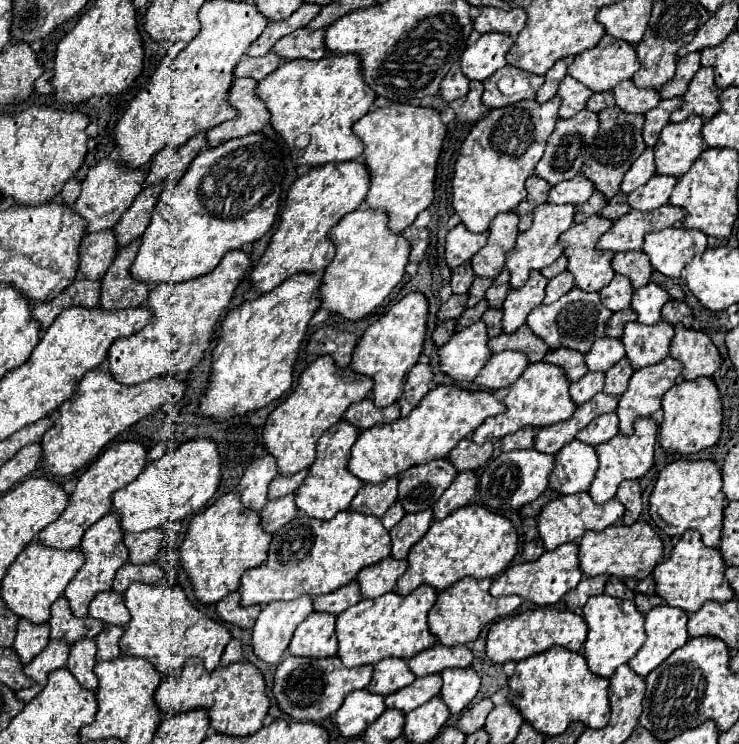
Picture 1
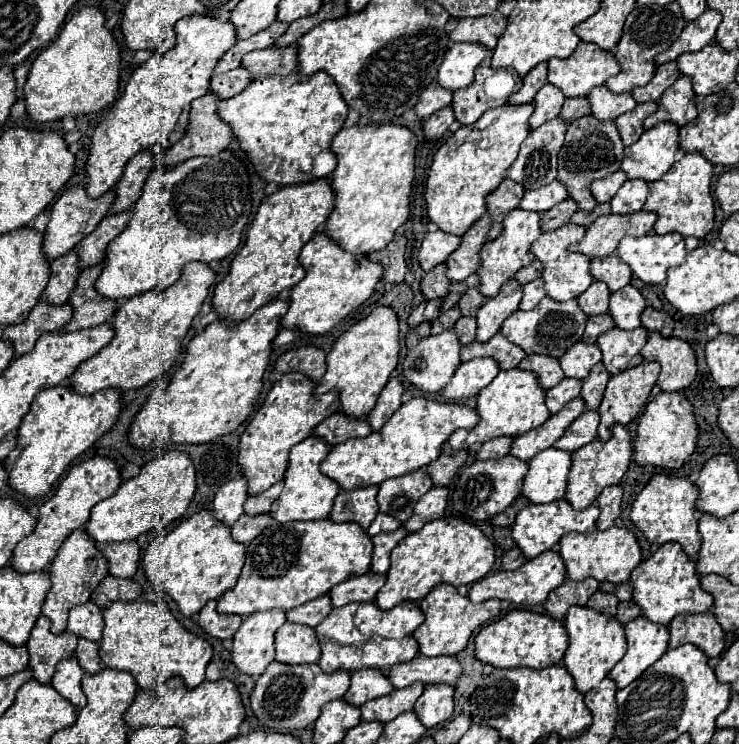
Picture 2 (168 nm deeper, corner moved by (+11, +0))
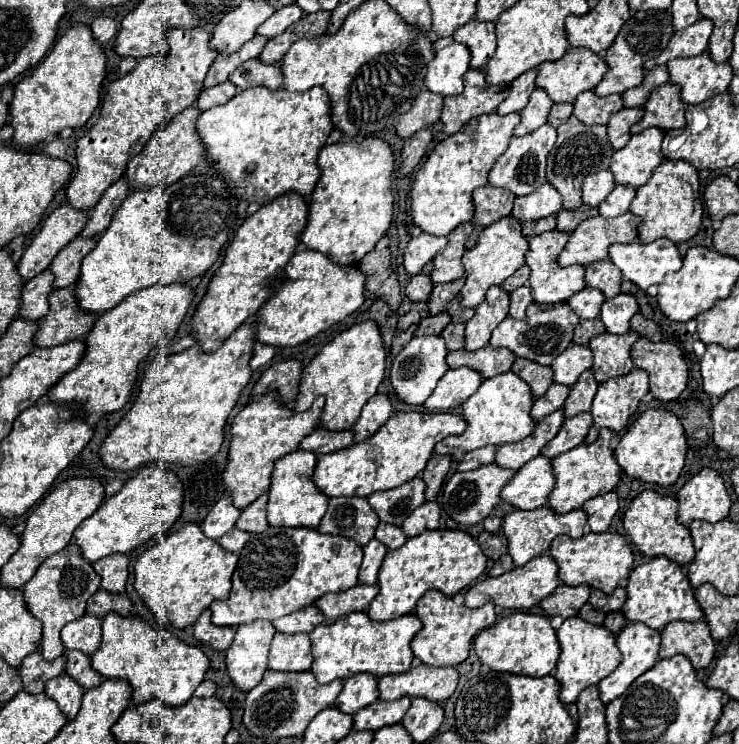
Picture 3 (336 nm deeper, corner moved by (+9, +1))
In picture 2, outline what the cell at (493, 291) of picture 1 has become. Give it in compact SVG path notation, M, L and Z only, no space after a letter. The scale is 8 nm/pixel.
M473 287L473 289L467 289L465 295L459 299L459 309L461 309L463 315L475 317L485 301L487 301L487 297L481 295L481 291L477 287Z

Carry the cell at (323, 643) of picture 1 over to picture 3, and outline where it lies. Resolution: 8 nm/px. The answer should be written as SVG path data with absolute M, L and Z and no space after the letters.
M281 634L271 640L267 668L275 672L307 672L311 668L311 640L307 634Z

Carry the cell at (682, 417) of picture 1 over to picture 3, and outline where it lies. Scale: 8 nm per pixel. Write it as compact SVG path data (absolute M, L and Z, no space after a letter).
M649 408L627 428L613 454L617 464L629 478L659 486L671 486L679 478L685 464L685 450L687 444L679 418L667 410Z

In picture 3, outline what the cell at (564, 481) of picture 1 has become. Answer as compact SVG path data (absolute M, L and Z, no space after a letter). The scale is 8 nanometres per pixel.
M539 454L527 462L511 482L501 490L501 500L515 506L517 510L535 510L547 506L547 496L555 486L551 458Z

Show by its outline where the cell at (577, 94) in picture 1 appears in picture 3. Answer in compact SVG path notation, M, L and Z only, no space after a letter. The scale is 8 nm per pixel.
M535 88L527 106L521 110L521 122L519 122L519 126L515 126L513 134L515 136L525 136L525 134L537 130L539 126L543 126L547 122L551 106L553 106L553 102L547 96L547 92Z

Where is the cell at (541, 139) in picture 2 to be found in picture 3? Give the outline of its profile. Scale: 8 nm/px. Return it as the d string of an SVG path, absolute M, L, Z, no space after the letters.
M549 124L537 128L535 132L525 134L521 138L511 138L505 154L499 156L495 166L489 170L489 186L507 188L517 196L531 194L533 190L537 190L541 184L545 184L545 160L547 160L547 154L553 148L555 140L557 140L557 132Z

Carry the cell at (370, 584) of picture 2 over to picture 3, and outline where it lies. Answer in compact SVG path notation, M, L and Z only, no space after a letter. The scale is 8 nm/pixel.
M357 584L351 590L339 592L339 594L325 594L315 602L315 606L321 610L325 618L339 618L351 612L367 612L371 600L377 596L379 586L365 586Z

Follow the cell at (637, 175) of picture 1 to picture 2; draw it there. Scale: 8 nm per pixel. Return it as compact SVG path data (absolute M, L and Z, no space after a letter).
M619 169L615 171L613 175L601 179L601 181L595 181L591 185L591 193L593 197L599 201L599 203L605 203L605 201L611 201L611 197L617 193L617 189L627 181L627 175Z

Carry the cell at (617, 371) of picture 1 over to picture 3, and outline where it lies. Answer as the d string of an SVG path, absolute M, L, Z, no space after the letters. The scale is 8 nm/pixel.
M587 370L583 372L577 382L571 386L571 392L563 404L563 416L565 418L571 418L571 416L577 416L581 412L589 412L591 408L591 402L595 398L595 390L597 390L597 382L593 378L593 372Z

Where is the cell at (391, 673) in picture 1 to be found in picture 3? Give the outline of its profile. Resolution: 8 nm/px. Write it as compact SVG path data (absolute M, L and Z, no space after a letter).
M355 674L345 680L333 706L345 714L355 714L357 710L373 704L377 698L377 678L371 678L371 674Z

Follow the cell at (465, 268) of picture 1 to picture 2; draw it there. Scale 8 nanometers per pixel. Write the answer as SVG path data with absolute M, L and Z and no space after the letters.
M445 263L437 265L435 269L431 269L429 273L425 273L423 281L421 281L421 291L427 299L435 299L435 297L445 297L449 293L449 279L445 275Z

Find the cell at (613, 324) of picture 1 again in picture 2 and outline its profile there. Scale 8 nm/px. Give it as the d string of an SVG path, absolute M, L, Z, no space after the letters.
M603 313L603 315L595 315L595 317L589 317L587 321L587 327L585 327L585 335L583 335L583 341L585 343L597 343L597 337L609 329L613 329L615 323L613 323L613 317L609 313Z

